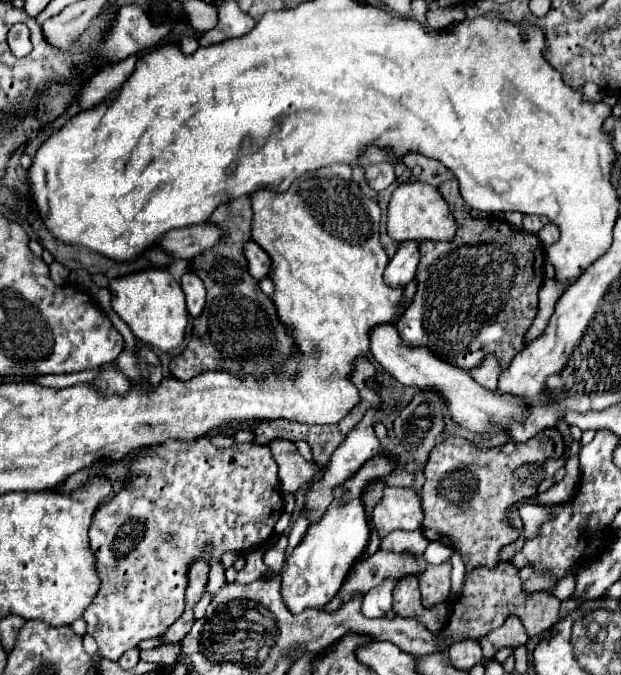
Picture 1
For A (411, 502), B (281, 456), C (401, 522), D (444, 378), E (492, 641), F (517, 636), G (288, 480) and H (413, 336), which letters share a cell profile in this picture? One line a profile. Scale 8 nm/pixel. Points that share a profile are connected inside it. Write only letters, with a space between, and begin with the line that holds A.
A C
B G
D
E F
H

